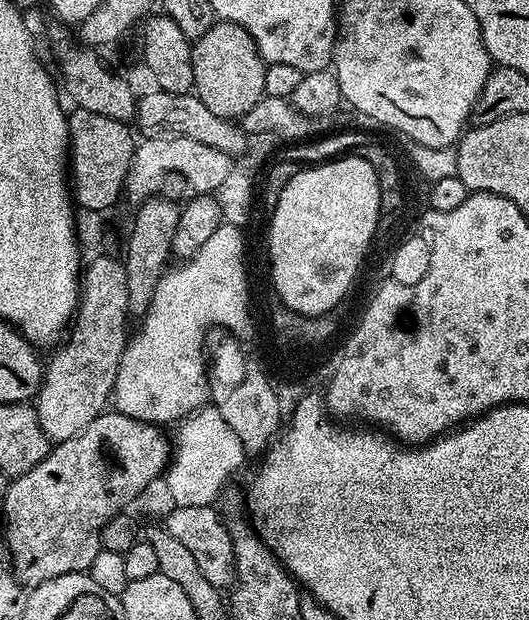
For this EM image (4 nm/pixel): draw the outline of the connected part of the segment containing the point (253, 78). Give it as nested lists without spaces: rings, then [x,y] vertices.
[[[222,21],[212,23],[211,27],[200,39],[194,40],[191,48],[191,60],[193,61],[193,77],[195,78],[194,94],[198,95],[201,101],[205,101],[206,107],[212,113],[217,113],[217,117],[225,117],[232,121],[242,120],[243,115],[249,113],[249,109],[253,109],[253,105],[257,105],[257,101],[265,98],[265,69],[267,68],[267,64],[264,63],[261,53],[257,49],[257,45],[253,41],[253,37],[249,37],[249,33],[245,29],[241,29],[241,25],[233,25],[232,23]]]

